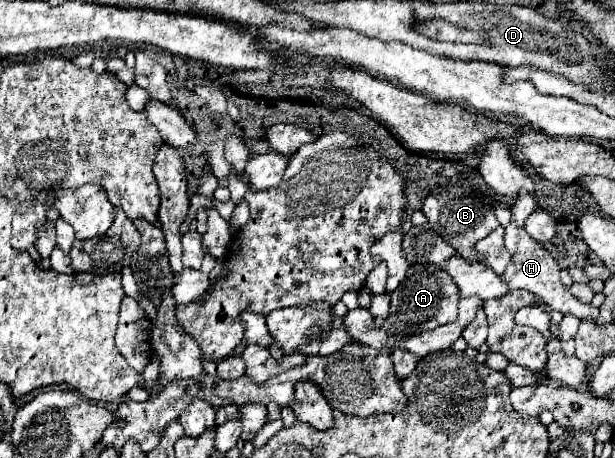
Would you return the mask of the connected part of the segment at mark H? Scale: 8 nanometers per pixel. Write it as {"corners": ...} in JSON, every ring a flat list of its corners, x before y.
{"corners":[[525,193,519,195,517,203,511,207,513,217,511,217,509,227,505,229,505,249,511,255,511,261,507,263,505,271,501,273,501,281,505,281,505,285,509,289,527,289,527,291,539,295,549,309,555,309,555,311,561,311,561,313,571,313,579,319,593,319,595,321,599,311,591,305,583,305,569,291,565,291,565,285,559,279,561,269,559,269,557,261,551,257,551,253,543,245,539,245,533,237,529,237,525,233,525,219,533,211,535,211,535,199,531,195,525,195]]}

